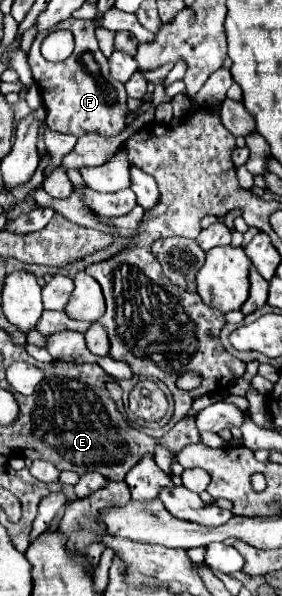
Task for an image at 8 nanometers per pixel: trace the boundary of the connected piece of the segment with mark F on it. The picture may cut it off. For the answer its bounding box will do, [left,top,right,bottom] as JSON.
[29,17,127,135]

